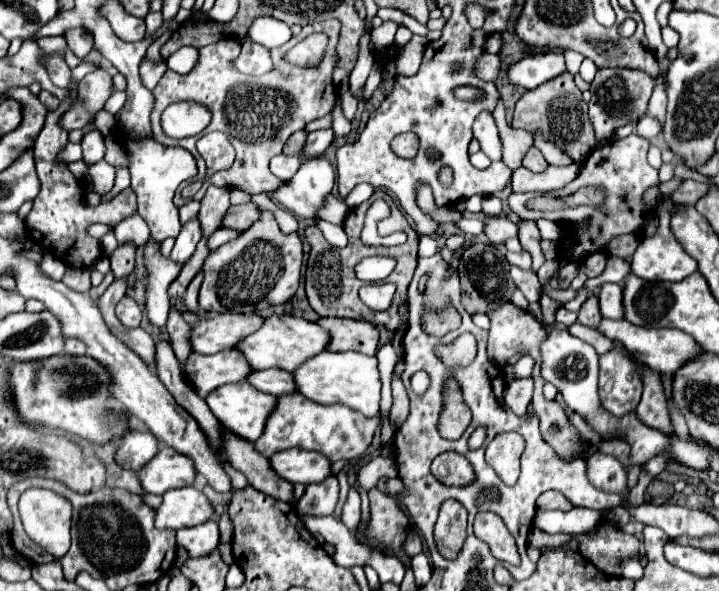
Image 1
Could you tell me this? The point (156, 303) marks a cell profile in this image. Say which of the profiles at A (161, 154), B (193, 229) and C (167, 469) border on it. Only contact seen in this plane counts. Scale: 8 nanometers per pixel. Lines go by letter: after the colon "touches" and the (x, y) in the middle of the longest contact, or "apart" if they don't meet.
A: touches (155, 239)
B: touches (175, 261)
C: apart

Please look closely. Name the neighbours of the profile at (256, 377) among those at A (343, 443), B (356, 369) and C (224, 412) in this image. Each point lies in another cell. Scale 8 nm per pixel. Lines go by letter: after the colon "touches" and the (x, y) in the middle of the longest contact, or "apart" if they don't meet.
A: touches (285, 394)
B: touches (294, 382)
C: touches (259, 389)

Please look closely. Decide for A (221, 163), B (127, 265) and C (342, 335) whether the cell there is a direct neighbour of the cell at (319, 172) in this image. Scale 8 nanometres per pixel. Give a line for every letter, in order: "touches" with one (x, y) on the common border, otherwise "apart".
A: apart
B: apart
C: apart

